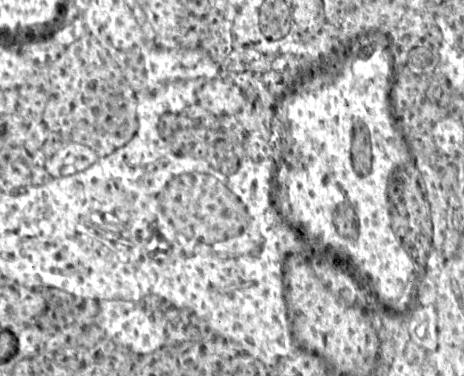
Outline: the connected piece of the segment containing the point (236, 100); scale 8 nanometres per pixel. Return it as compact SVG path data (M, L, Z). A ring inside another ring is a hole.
M220 77L208 80L196 96L201 107L218 117L235 116L246 101L245 94L237 85Z

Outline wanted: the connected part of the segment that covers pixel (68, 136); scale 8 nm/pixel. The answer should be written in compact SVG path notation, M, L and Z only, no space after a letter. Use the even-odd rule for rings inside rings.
M88 31L64 48L56 61L39 69L47 69L49 78L49 97L43 113L48 131L60 134L67 143L88 146L99 157L108 156L134 137L138 129L136 95L118 65Z

